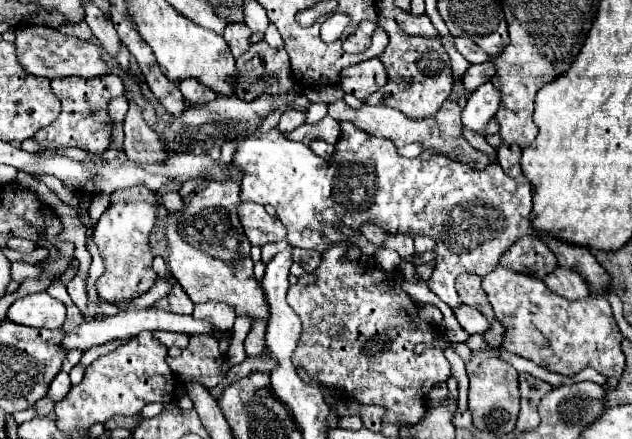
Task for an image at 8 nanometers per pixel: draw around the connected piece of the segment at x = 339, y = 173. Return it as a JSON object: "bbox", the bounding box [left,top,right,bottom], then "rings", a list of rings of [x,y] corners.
{"bbox":[233,128,533,308],"rings":[[[247,128],[249,138],[241,140],[237,146],[237,152],[233,156],[233,162],[243,168],[243,180],[241,180],[241,200],[243,202],[255,202],[255,204],[269,204],[277,210],[277,218],[287,226],[287,242],[297,248],[313,248],[317,252],[325,252],[333,244],[351,244],[349,238],[339,234],[335,224],[349,226],[357,234],[363,224],[375,224],[375,220],[389,232],[389,234],[407,234],[411,238],[415,236],[431,236],[435,244],[435,268],[431,278],[427,280],[427,286],[433,294],[437,294],[445,304],[451,308],[461,304],[457,292],[455,292],[455,278],[463,272],[473,272],[477,276],[489,274],[493,268],[497,268],[503,252],[521,236],[533,234],[531,230],[531,186],[529,180],[521,174],[517,178],[505,176],[499,164],[491,164],[487,170],[477,172],[469,166],[463,166],[461,162],[443,158],[443,156],[431,156],[427,162],[421,158],[403,158],[397,154],[397,148],[393,142],[385,138],[371,136],[363,130],[355,128],[355,134],[343,132],[339,142],[339,160],[333,158],[325,162],[313,150],[301,142],[291,142],[281,132],[269,130],[269,132],[257,132]]]}

